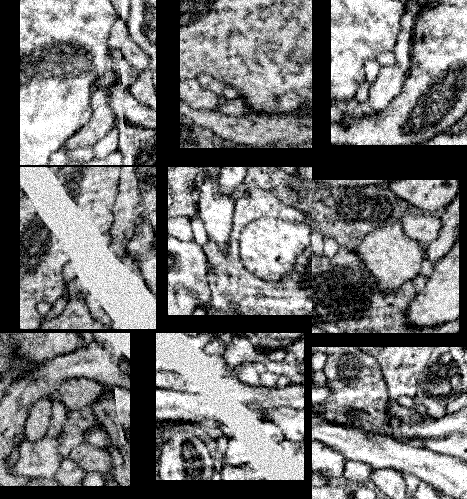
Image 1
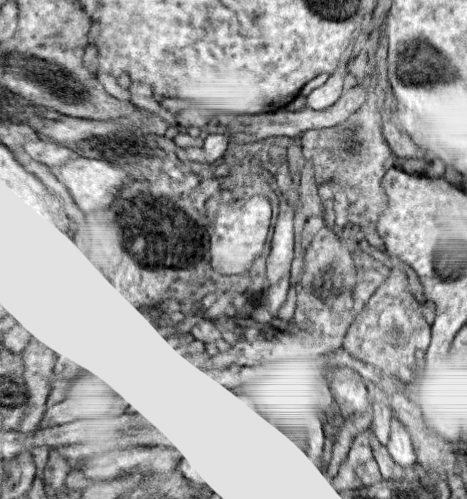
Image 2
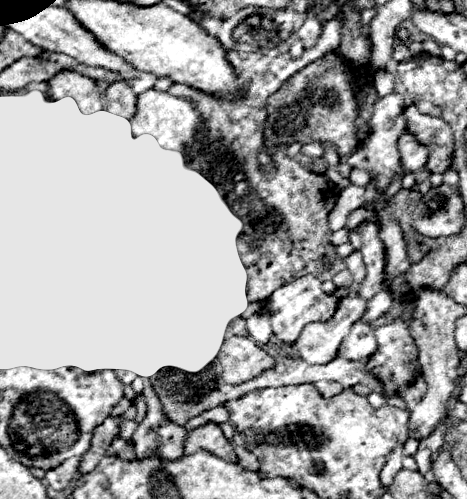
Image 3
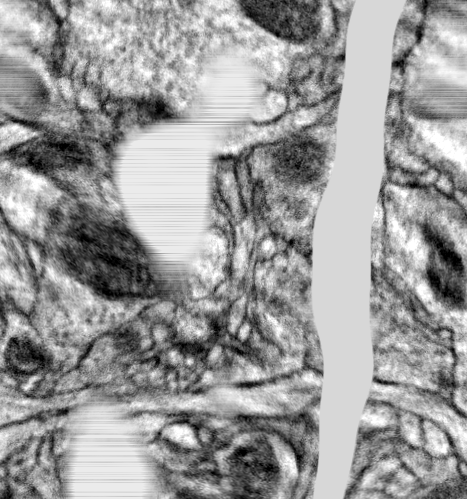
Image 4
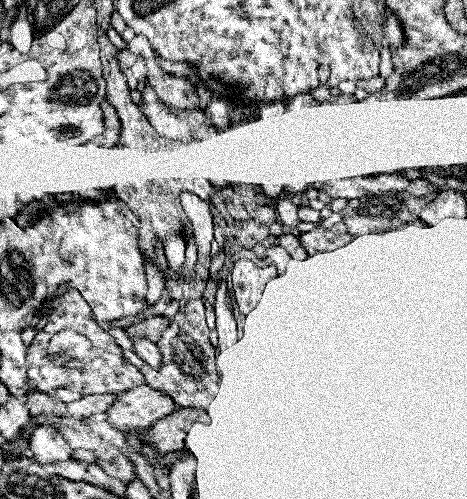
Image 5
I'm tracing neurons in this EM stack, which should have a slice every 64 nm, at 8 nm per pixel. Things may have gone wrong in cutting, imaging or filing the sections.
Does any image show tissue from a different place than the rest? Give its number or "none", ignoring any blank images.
none

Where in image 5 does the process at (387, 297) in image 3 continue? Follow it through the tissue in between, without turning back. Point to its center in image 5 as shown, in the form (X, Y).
(147, 351)

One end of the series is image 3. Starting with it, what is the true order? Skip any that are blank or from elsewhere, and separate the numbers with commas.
3, 1, 4, 2, 5

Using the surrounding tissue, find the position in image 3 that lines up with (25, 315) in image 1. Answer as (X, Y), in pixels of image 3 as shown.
(390, 419)

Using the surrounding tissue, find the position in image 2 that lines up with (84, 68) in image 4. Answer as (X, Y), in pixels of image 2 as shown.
(127, 67)

